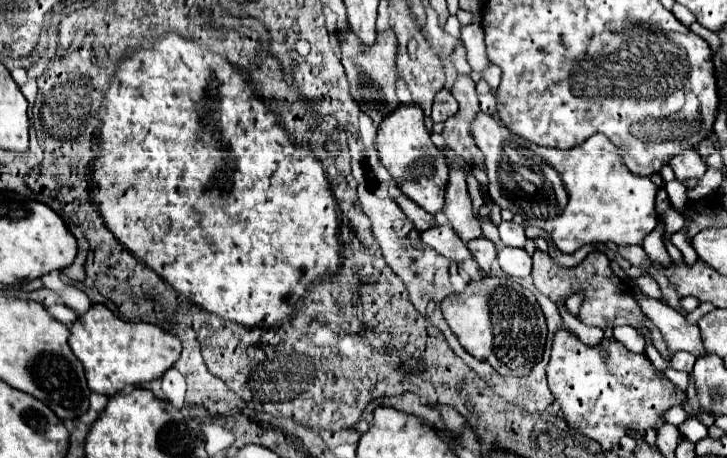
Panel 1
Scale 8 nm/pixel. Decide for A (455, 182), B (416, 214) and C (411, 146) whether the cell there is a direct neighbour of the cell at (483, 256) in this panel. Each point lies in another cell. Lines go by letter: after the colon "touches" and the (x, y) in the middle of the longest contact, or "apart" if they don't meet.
A: touches (473, 238)
B: apart
C: apart

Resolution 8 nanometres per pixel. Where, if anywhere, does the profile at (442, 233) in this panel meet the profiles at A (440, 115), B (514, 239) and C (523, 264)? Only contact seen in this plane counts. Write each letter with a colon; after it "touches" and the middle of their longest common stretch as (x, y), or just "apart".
A: apart
B: apart
C: apart

